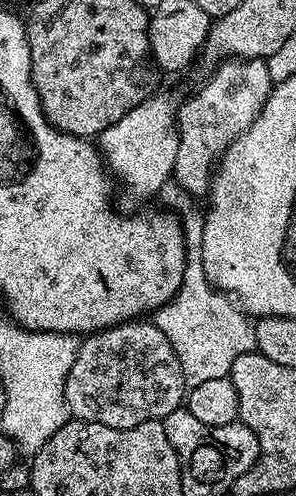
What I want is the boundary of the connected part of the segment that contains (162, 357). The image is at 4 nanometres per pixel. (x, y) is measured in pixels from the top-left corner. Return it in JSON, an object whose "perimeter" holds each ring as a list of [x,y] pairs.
{"perimeter":[[[146,320],[129,321],[87,335],[77,349],[75,362],[64,383],[65,403],[75,419],[98,422],[115,429],[130,429],[142,422],[161,421],[181,407],[185,398],[186,381],[172,343],[162,329],[155,323],[146,323]]]}

